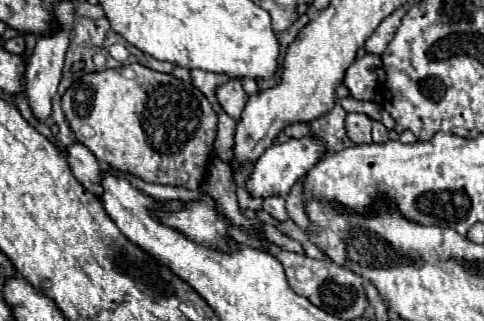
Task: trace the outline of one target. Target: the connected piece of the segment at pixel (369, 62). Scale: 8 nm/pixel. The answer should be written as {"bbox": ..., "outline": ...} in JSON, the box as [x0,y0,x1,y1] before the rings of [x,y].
{"bbox":[345,55,381,101],"outline":[[[363,55],[361,59],[355,59],[351,67],[345,73],[345,85],[351,93],[353,99],[359,101],[371,101],[375,95],[375,85],[377,85],[377,73],[375,69],[381,65],[379,55]]]}

